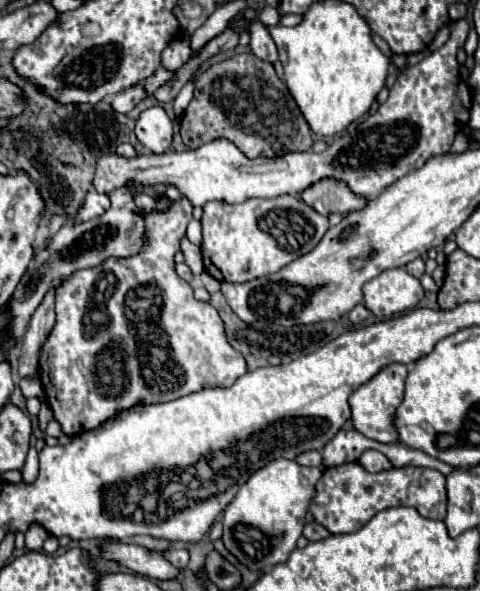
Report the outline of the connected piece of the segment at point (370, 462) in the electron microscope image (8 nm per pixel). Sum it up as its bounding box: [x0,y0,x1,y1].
[358,451,392,473]

